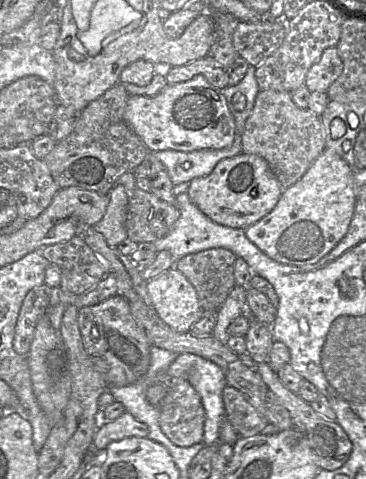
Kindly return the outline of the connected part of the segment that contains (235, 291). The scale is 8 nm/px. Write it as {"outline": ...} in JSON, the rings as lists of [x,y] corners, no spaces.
{"outline":[[[235,285],[224,303],[216,312],[216,324],[212,335],[226,345],[230,336],[228,327],[231,322],[246,310],[246,288]]]}

